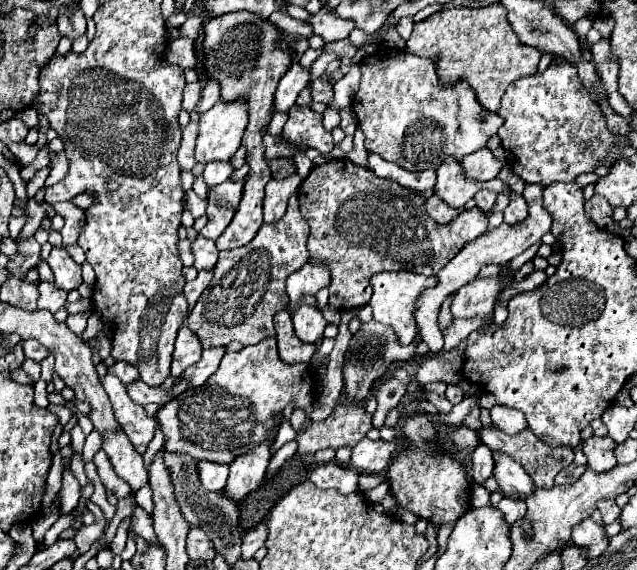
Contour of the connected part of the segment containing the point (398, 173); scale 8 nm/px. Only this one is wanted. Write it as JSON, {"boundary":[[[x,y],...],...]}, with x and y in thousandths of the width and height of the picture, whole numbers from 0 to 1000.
{"boundary":[[[606,284],[603,295],[600,295],[600,309],[603,312],[615,312],[622,316],[625,323],[637,326],[637,330],[650,330],[656,337],[666,337],[666,333],[675,333],[681,330],[684,323],[684,298],[666,298],[666,302],[637,302],[634,295],[615,288],[615,284]]]}

